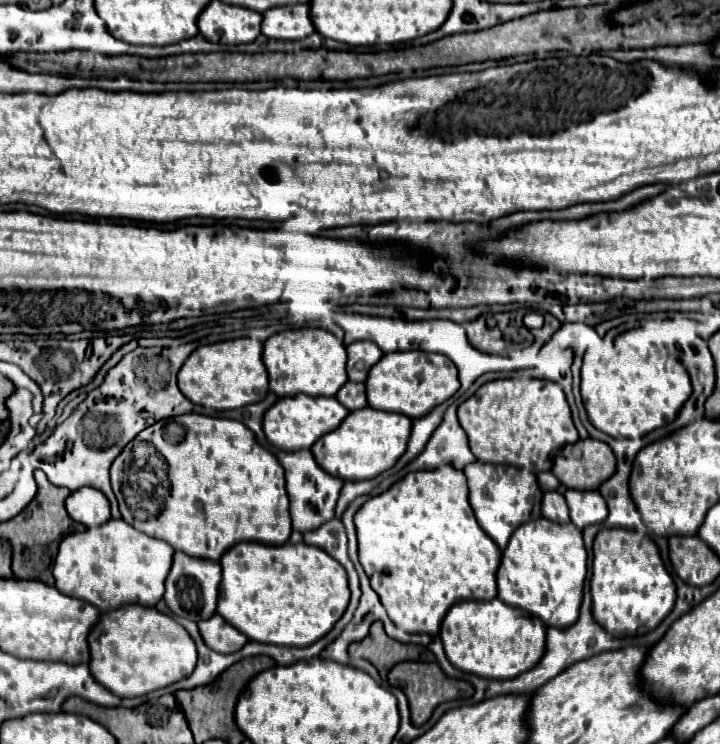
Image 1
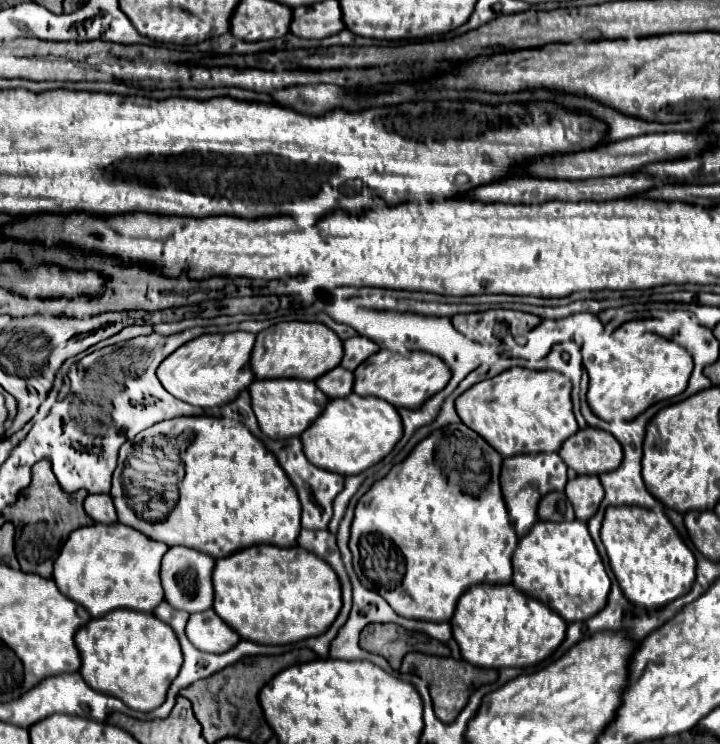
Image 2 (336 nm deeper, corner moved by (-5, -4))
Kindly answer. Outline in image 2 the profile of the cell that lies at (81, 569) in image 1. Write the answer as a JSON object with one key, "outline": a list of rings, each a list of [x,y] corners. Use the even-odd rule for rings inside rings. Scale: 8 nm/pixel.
{"outline":[[[95,523],[69,535],[59,557],[55,559],[53,581],[65,597],[83,605],[91,617],[103,617],[113,609],[153,613],[153,609],[163,601],[159,571],[167,549],[167,545],[151,541],[141,531],[123,523]]]}

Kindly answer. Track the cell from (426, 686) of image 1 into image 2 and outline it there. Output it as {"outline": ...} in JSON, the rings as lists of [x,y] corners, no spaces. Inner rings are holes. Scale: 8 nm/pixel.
{"outline":[[[407,653],[403,659],[403,669],[415,673],[417,677],[425,679],[429,683],[429,693],[433,699],[433,711],[437,719],[443,723],[455,721],[459,711],[467,705],[467,699],[471,695],[471,683],[469,679],[477,679],[477,687],[483,683],[491,683],[497,679],[497,671],[493,669],[475,669],[473,665],[467,665],[467,661],[455,661],[451,657],[433,657],[425,653]]]}

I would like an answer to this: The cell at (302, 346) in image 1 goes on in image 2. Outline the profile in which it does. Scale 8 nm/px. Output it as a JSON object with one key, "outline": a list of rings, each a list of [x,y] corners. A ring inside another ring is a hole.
{"outline":[[[287,321],[277,323],[257,335],[251,369],[257,373],[257,379],[307,379],[317,381],[327,371],[335,369],[343,359],[343,343],[341,339],[323,323],[303,323],[303,321]]]}

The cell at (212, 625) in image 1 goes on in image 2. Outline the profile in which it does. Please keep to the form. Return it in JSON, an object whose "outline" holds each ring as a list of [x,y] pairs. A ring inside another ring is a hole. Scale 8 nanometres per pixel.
{"outline":[[[213,609],[189,617],[187,637],[199,651],[207,653],[225,653],[241,639]]]}

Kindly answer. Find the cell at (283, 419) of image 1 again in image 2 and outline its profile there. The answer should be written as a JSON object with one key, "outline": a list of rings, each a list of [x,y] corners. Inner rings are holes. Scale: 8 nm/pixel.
{"outline":[[[257,379],[251,385],[251,407],[261,431],[271,439],[299,437],[327,407],[329,397],[315,383],[303,379]]]}

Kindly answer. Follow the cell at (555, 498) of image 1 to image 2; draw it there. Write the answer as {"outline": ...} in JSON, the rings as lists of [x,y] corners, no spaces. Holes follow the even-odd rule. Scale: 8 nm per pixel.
{"outline":[[[561,491],[547,493],[547,497],[543,497],[543,501],[539,501],[537,515],[541,521],[557,521],[557,523],[575,519],[571,503],[569,503],[567,495]]]}

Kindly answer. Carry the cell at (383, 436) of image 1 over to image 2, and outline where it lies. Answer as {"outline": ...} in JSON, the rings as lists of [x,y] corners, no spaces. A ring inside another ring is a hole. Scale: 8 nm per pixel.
{"outline":[[[351,393],[345,399],[331,399],[323,411],[323,417],[319,417],[319,421],[315,421],[315,425],[303,433],[301,441],[303,451],[313,465],[347,477],[359,475],[377,465],[397,445],[401,435],[403,421],[393,405],[381,401],[379,397],[361,397]]]}

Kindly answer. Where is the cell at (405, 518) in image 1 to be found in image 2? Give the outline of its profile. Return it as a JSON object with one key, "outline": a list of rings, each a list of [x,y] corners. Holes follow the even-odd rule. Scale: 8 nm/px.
{"outline":[[[463,423],[459,425],[447,425],[443,429],[437,429],[435,433],[431,433],[427,439],[423,439],[413,451],[411,455],[395,465],[385,479],[373,483],[373,487],[359,499],[357,507],[355,507],[355,519],[351,525],[351,553],[353,553],[353,565],[355,565],[355,573],[359,575],[359,579],[363,581],[363,585],[367,585],[369,589],[375,589],[375,593],[379,593],[399,615],[407,617],[407,619],[421,619],[421,621],[449,621],[453,617],[455,605],[459,601],[459,597],[473,585],[481,585],[481,583],[489,583],[489,585],[507,585],[511,583],[511,555],[517,547],[517,535],[509,525],[509,517],[507,517],[507,509],[505,509],[505,501],[501,495],[501,487],[499,487],[499,471],[501,471],[501,461],[503,457],[499,457],[499,453],[487,445],[485,439],[481,439],[475,431],[471,431],[469,427],[465,427]]]}

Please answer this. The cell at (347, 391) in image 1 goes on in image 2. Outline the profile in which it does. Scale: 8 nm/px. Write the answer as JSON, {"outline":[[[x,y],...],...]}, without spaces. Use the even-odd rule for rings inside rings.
{"outline":[[[335,367],[333,371],[319,377],[315,383],[319,389],[323,389],[323,393],[327,393],[327,397],[337,399],[337,397],[347,397],[353,393],[355,377],[351,371],[347,371],[343,367]]]}

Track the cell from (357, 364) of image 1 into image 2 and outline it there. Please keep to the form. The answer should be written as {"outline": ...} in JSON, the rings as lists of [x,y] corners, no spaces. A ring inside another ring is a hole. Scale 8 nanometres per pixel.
{"outline":[[[361,335],[343,341],[343,345],[345,345],[345,357],[341,361],[341,367],[349,371],[355,371],[365,359],[369,359],[371,355],[379,351],[379,345],[375,345],[371,339],[361,337]]]}

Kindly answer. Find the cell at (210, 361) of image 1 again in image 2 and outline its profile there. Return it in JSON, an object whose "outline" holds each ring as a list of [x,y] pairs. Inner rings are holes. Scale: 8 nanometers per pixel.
{"outline":[[[235,331],[225,335],[201,335],[187,345],[181,345],[173,355],[169,355],[157,369],[161,385],[177,399],[195,407],[219,407],[233,399],[243,389],[249,389],[255,375],[249,367],[251,349],[255,343],[253,333]]]}

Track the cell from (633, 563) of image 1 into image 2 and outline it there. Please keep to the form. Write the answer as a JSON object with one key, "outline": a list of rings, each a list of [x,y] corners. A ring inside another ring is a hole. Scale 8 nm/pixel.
{"outline":[[[609,507],[601,527],[601,541],[623,595],[635,607],[655,611],[689,593],[695,581],[695,557],[663,509]]]}

